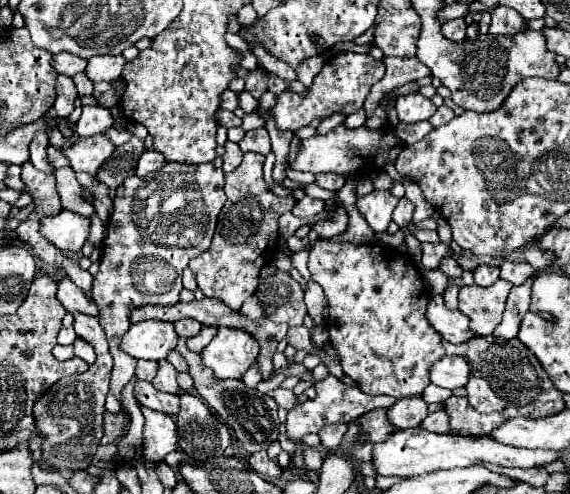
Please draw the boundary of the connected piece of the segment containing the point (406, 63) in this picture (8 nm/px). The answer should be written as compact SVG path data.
M385 57L383 63L387 67L385 77L371 87L371 93L365 101L365 111L369 117L373 115L381 97L385 97L395 87L401 87L409 81L417 81L423 77L431 77L431 69L427 69L427 65L423 65L417 57Z

